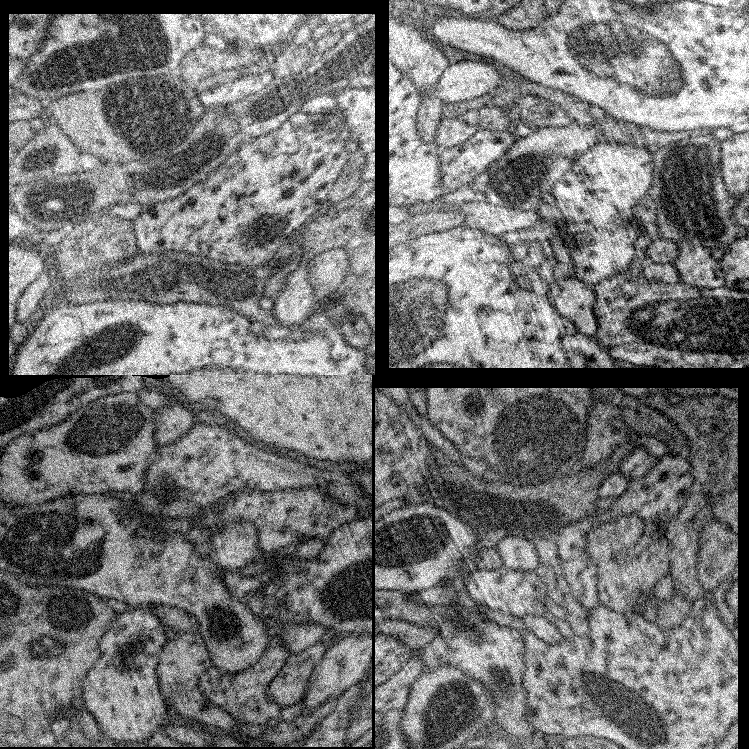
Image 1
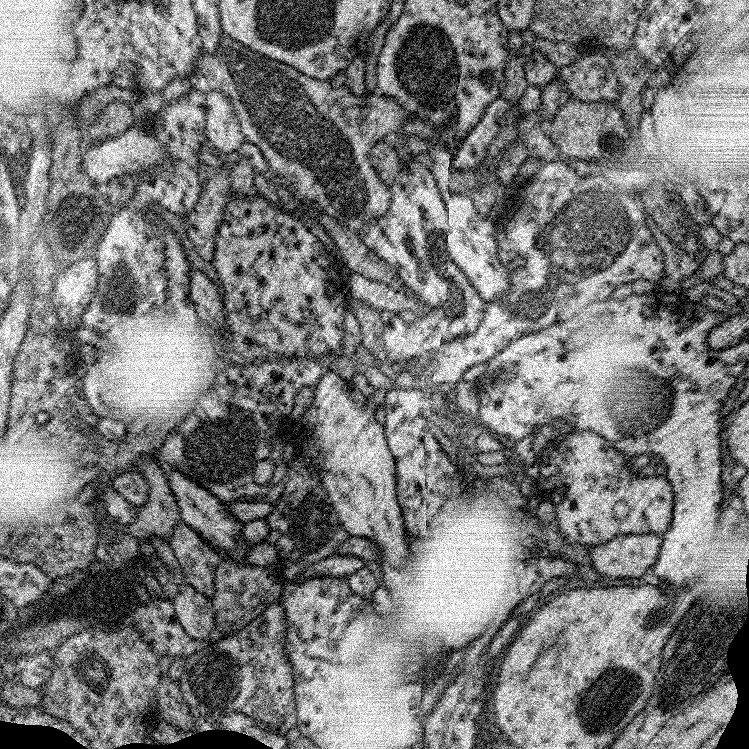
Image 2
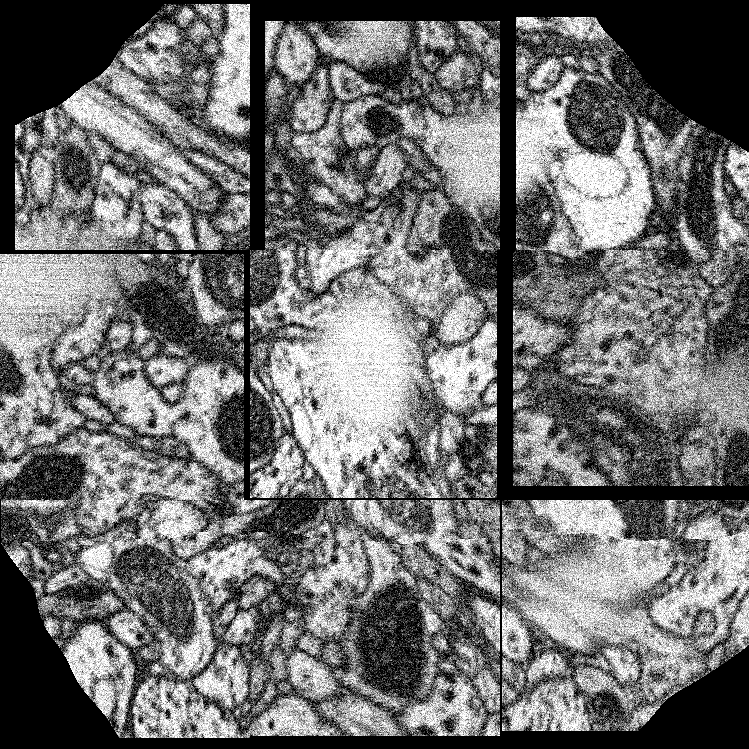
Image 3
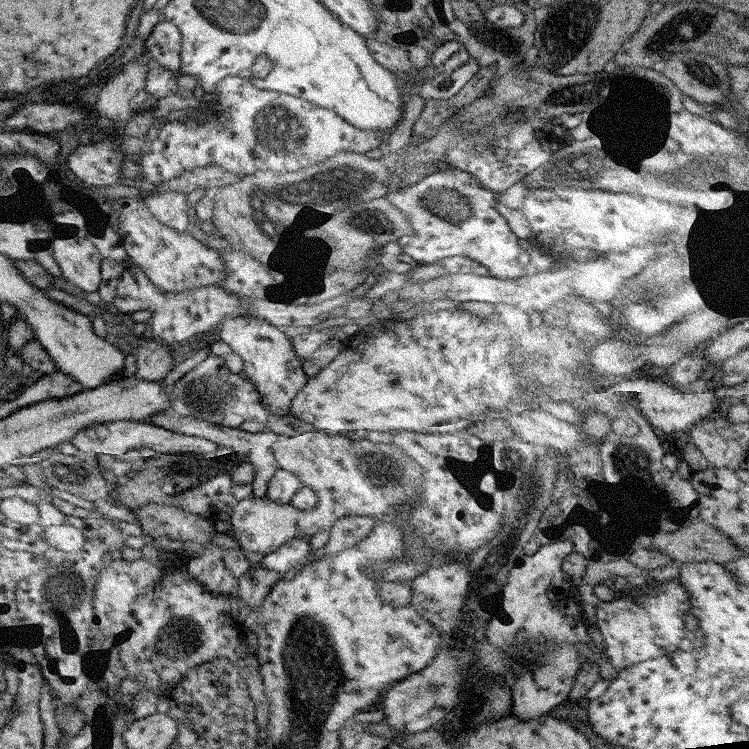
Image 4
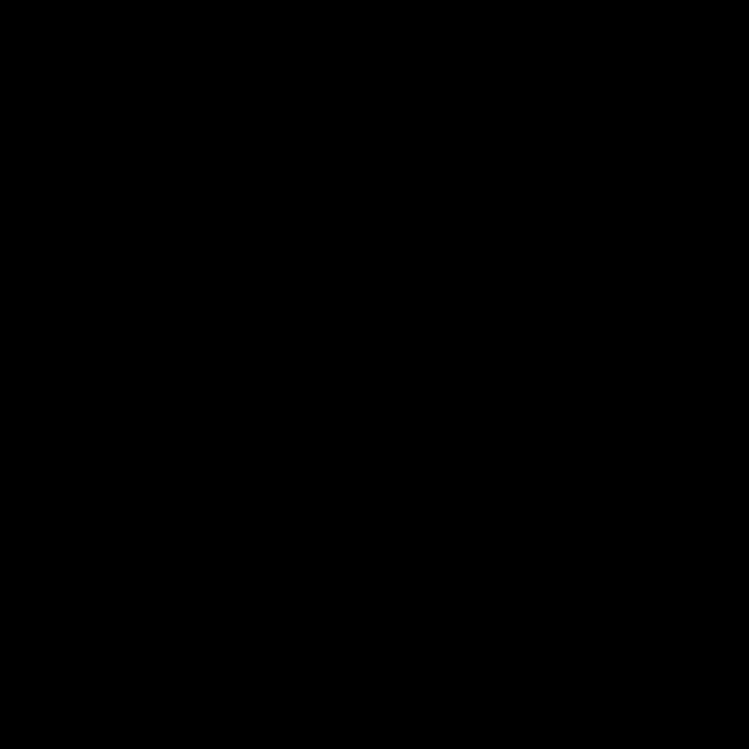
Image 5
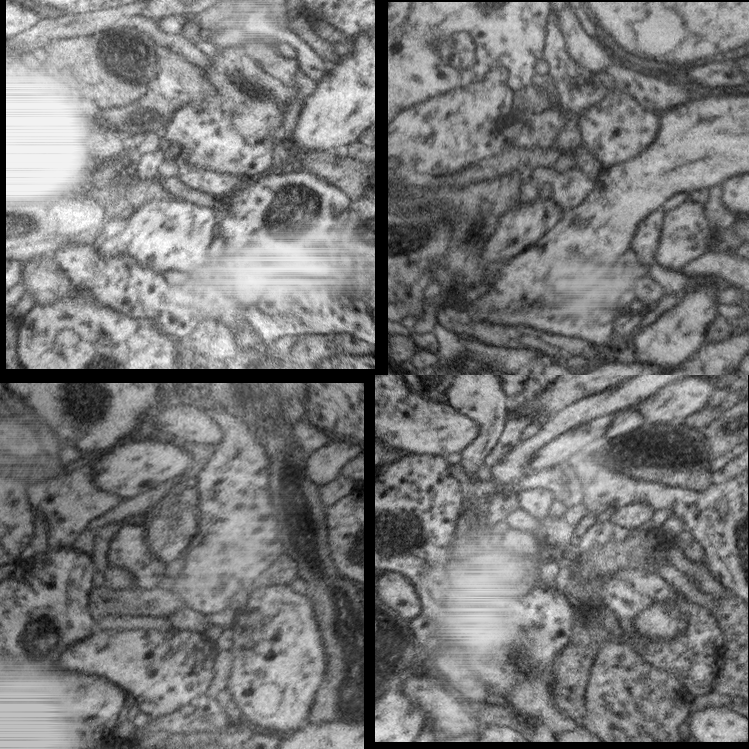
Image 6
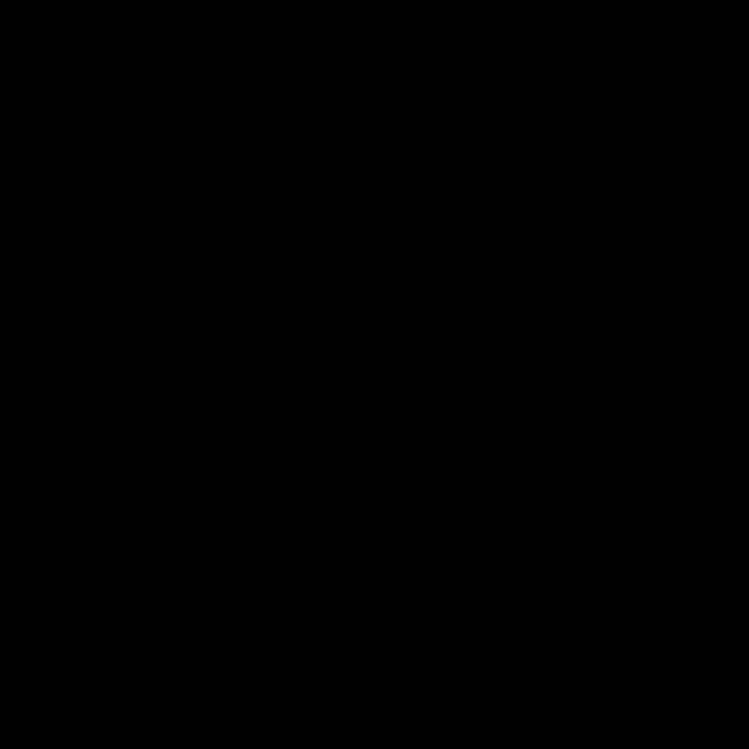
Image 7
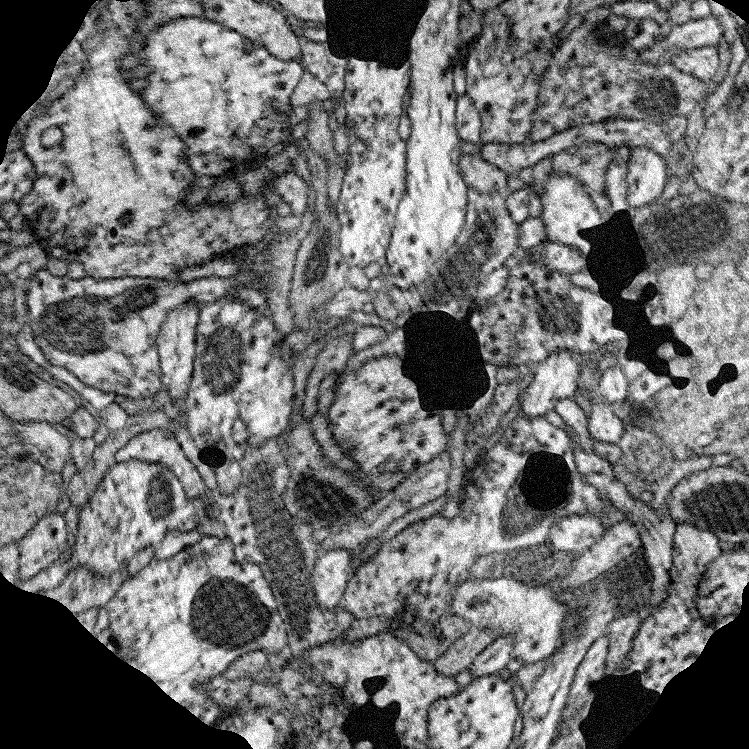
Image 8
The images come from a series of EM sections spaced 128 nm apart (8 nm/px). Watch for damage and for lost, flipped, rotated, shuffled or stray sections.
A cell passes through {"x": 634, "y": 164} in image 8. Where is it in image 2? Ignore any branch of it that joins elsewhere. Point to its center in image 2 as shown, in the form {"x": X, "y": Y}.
{"x": 193, "y": 611}

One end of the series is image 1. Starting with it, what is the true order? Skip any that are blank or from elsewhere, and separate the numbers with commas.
1, 3, 4, 6, 8, 2

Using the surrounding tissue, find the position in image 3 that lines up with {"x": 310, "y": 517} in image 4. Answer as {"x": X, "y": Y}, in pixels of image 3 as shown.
{"x": 155, "y": 411}

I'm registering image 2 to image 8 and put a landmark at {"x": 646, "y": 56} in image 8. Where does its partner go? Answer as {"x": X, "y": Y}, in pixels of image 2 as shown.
{"x": 233, "y": 709}

